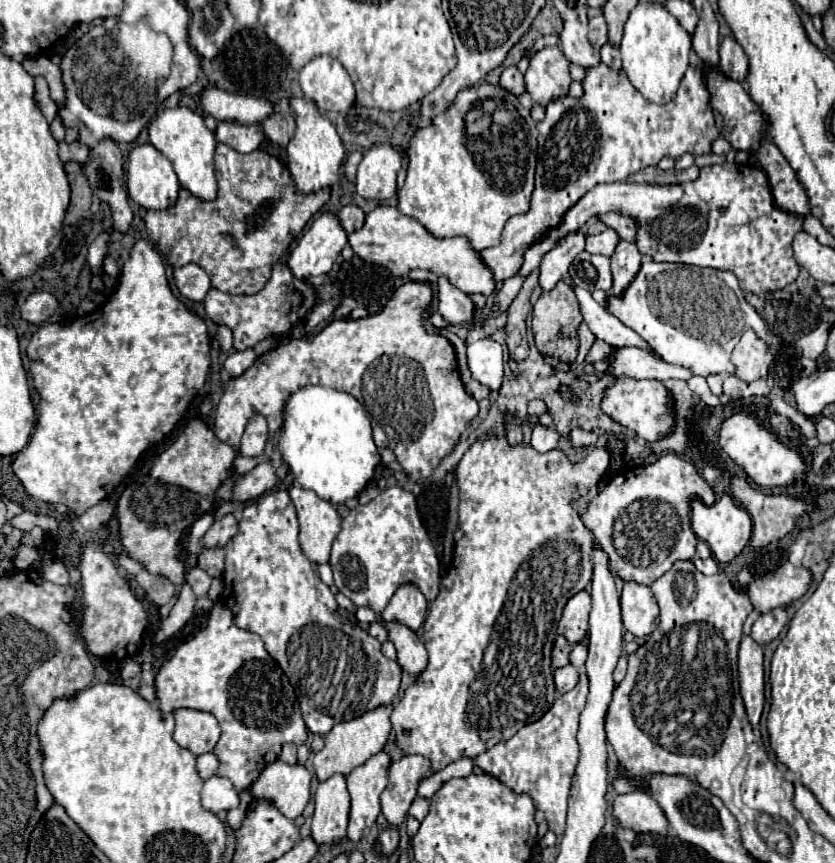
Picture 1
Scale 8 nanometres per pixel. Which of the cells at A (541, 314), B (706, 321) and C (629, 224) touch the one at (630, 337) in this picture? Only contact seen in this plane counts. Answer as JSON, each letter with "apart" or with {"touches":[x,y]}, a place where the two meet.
{"A":{"touches":[579,303]},"B":{"touches":[627,326]},"C":"apart"}

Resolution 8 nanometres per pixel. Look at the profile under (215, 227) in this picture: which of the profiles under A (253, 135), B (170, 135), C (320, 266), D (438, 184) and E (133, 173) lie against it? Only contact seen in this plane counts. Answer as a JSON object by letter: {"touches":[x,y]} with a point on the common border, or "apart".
{"A":{"touches":[237,150]},"B":{"touches":[215,179]},"C":{"touches":[306,227]},"D":"apart","E":{"touches":[170,205]}}

